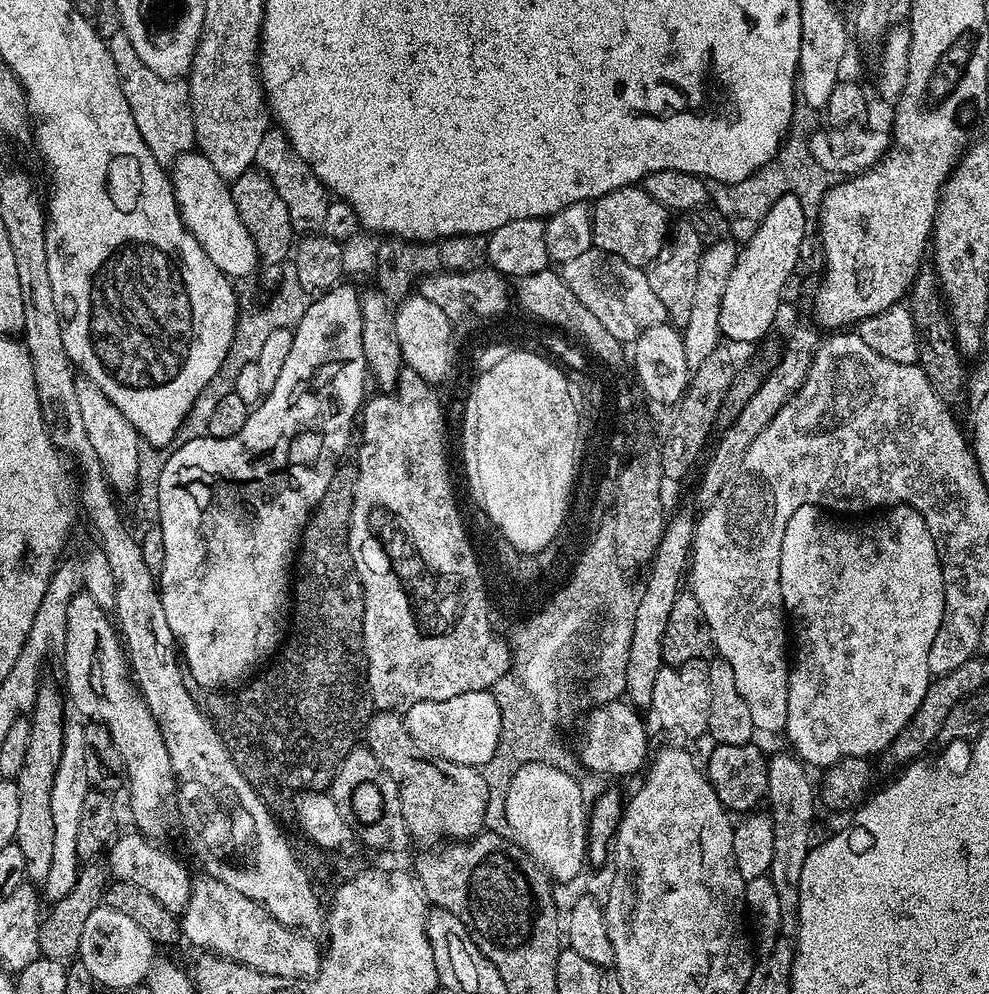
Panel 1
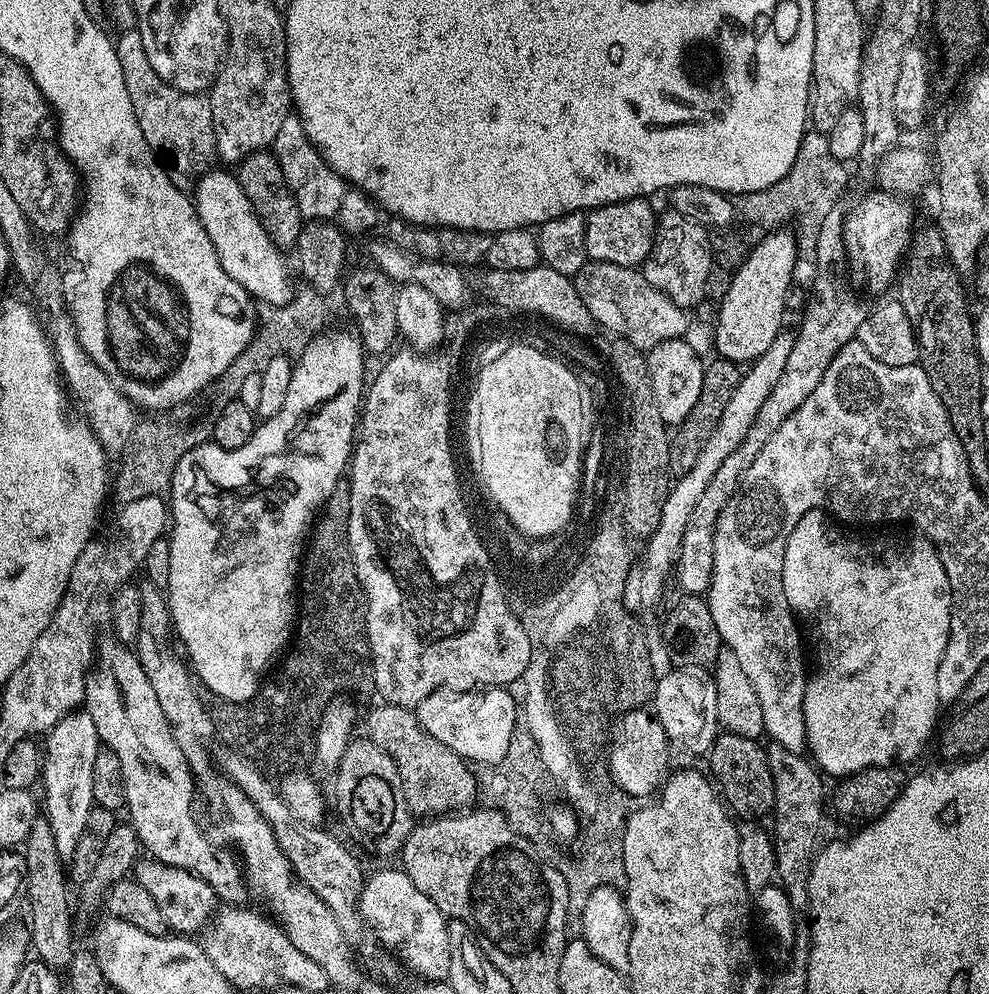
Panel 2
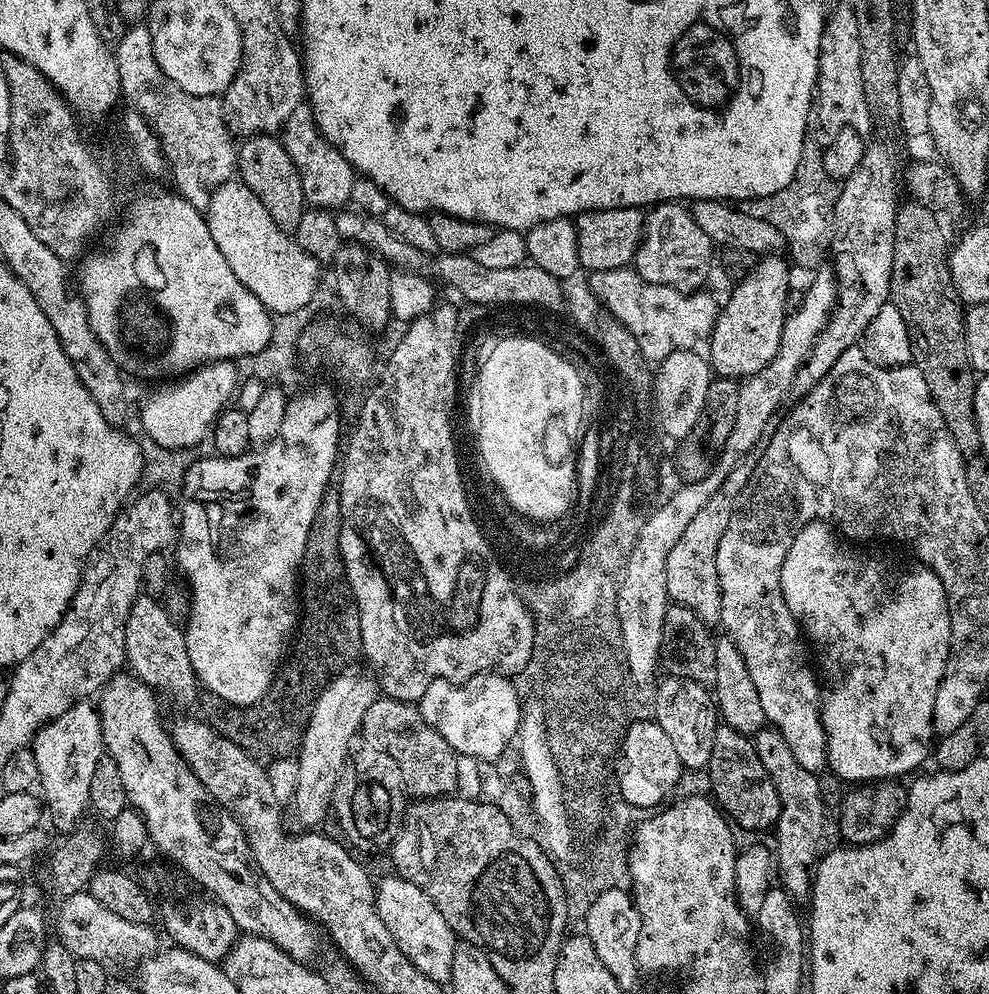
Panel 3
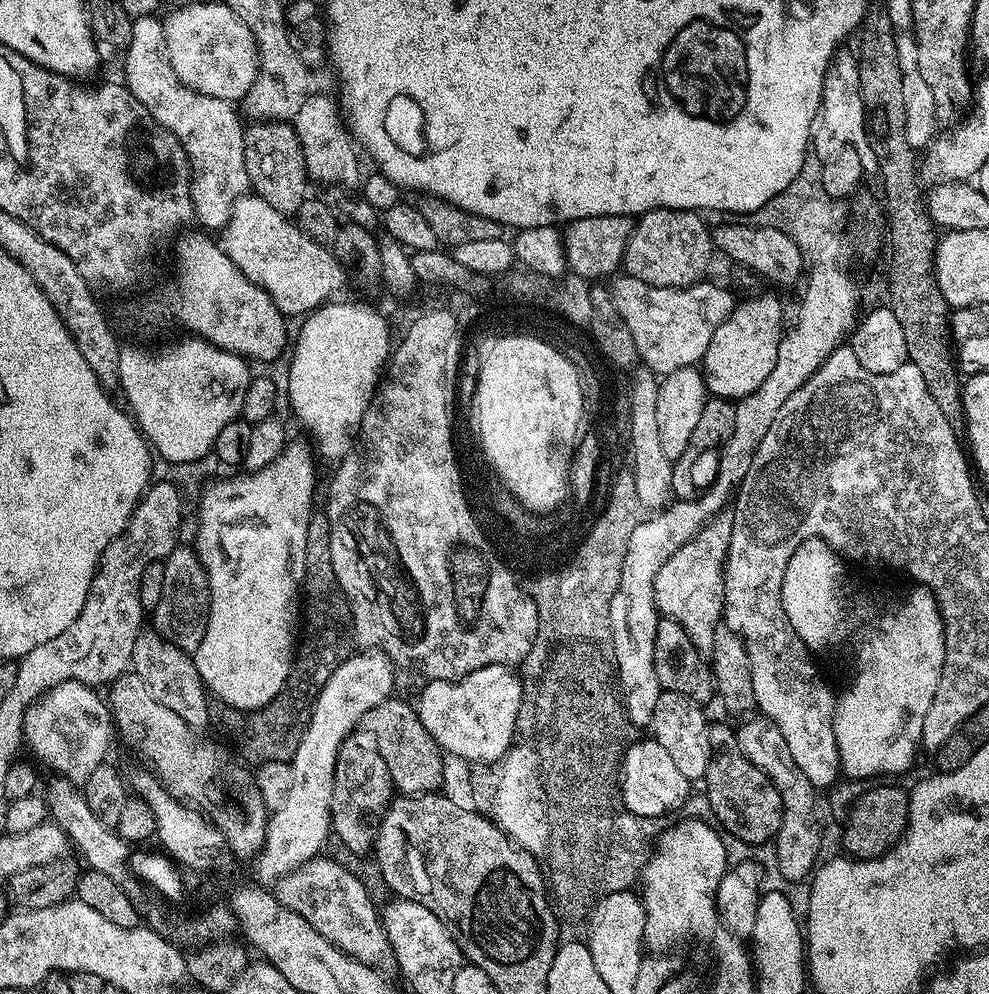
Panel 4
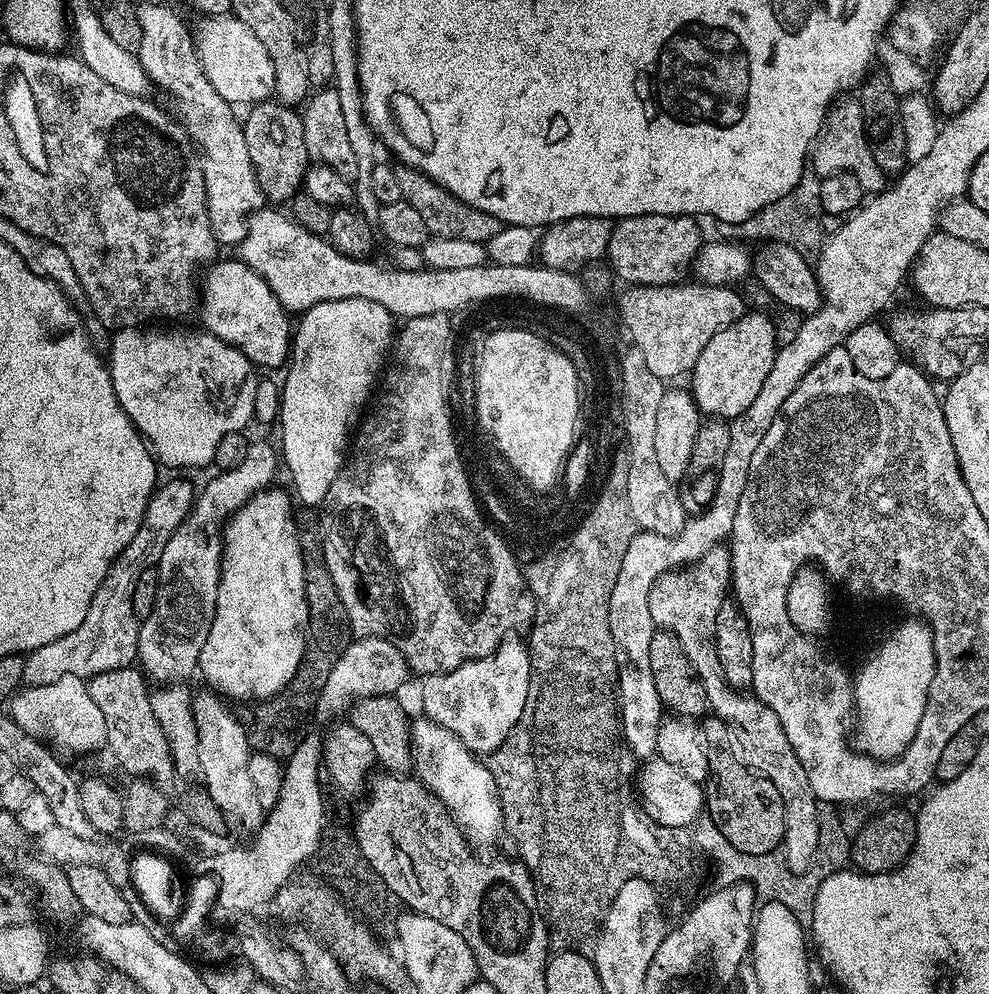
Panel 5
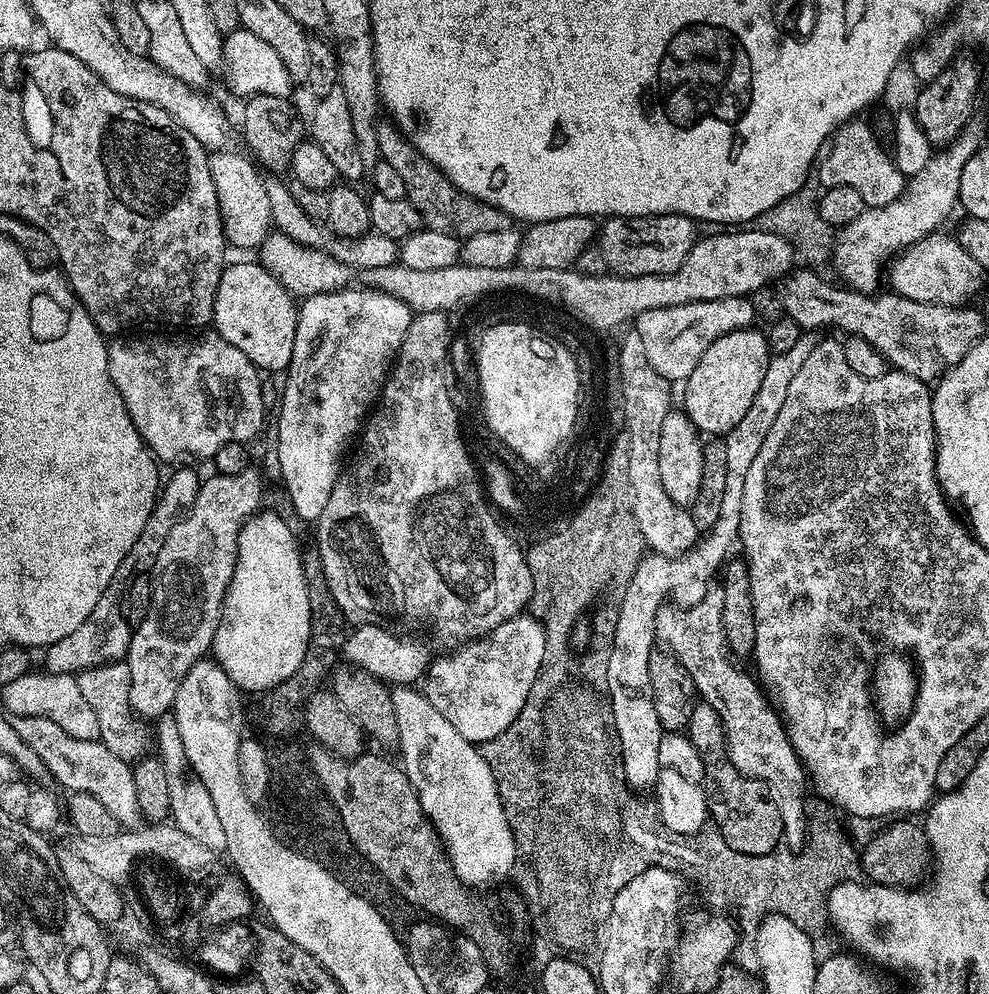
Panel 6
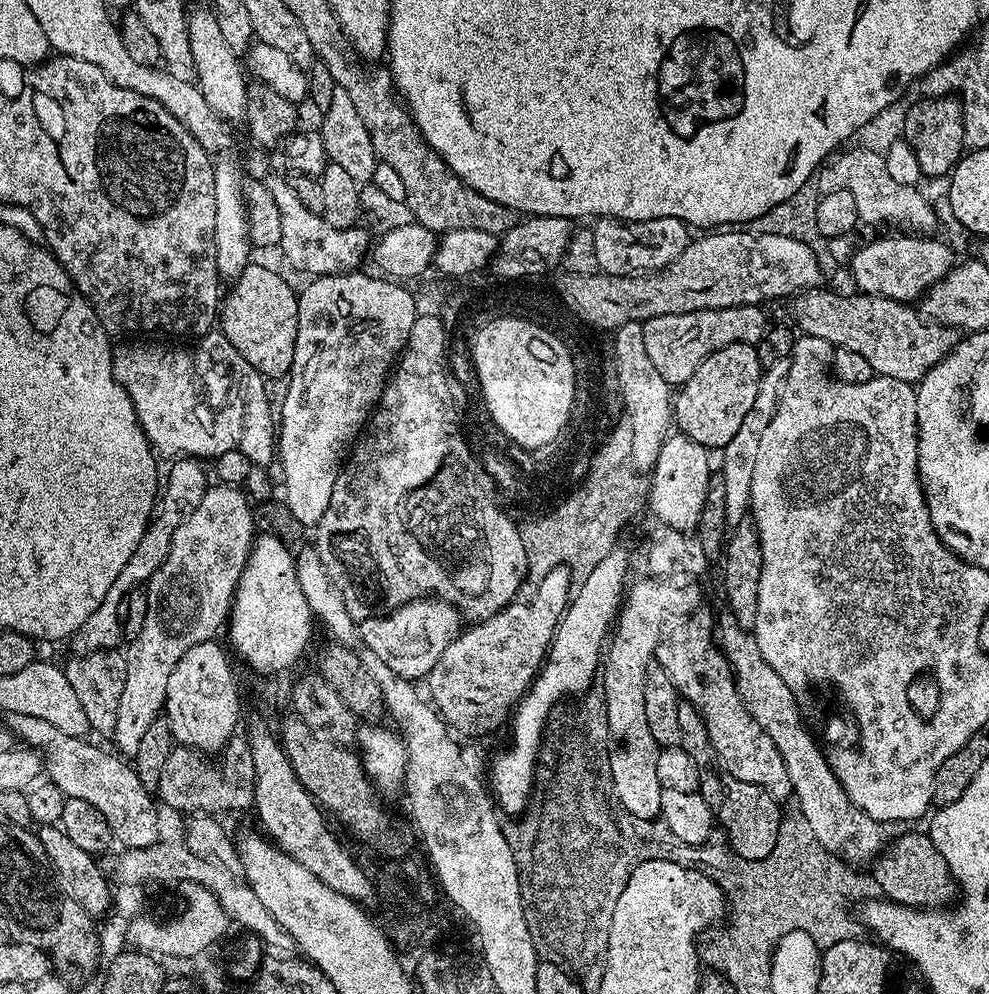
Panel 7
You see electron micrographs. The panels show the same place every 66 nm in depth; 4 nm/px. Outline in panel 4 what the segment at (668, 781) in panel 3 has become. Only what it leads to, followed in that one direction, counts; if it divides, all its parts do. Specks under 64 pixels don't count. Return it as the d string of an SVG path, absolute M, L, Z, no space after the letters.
M633 739L625 747L622 761L622 783L620 793L624 796L624 806L637 818L643 816L664 816L675 808L680 808L688 800L690 781L678 770L678 762L666 750L662 741Z

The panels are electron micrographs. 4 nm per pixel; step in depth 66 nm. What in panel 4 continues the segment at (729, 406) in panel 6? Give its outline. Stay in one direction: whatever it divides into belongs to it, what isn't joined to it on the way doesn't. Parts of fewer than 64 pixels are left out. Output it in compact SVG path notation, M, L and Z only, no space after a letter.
M770 293L752 296L733 307L732 313L714 330L702 361L702 375L707 391L720 400L739 402L766 382L778 358L778 346L786 331L784 308Z

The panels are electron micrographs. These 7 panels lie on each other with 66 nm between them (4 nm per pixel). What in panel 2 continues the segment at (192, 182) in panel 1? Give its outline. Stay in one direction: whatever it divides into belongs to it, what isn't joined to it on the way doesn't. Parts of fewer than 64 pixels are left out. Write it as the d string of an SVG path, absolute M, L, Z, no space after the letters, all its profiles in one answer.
M209 170L195 181L196 213L222 262L222 270L245 288L249 296L265 304L287 304L293 298L294 284L288 281L285 253L266 234L250 198L242 190L239 179L228 172Z

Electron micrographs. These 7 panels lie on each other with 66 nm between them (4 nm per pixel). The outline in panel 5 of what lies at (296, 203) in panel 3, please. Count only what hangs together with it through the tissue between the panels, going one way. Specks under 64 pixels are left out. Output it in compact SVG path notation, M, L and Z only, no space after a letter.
M272 98L251 105L247 112L248 117L243 117L242 127L246 138L246 150L250 150L250 162L254 166L261 197L273 205L280 206L283 200L284 203L291 201L292 197L301 191L304 174L310 165L310 157L306 150L306 134L302 134L304 117L295 107L281 104Z

